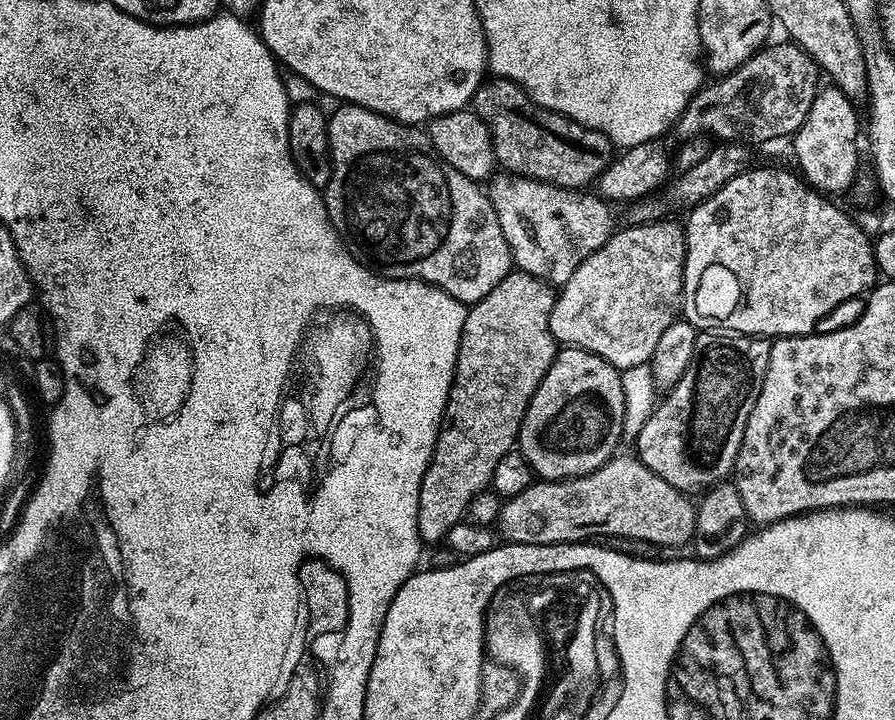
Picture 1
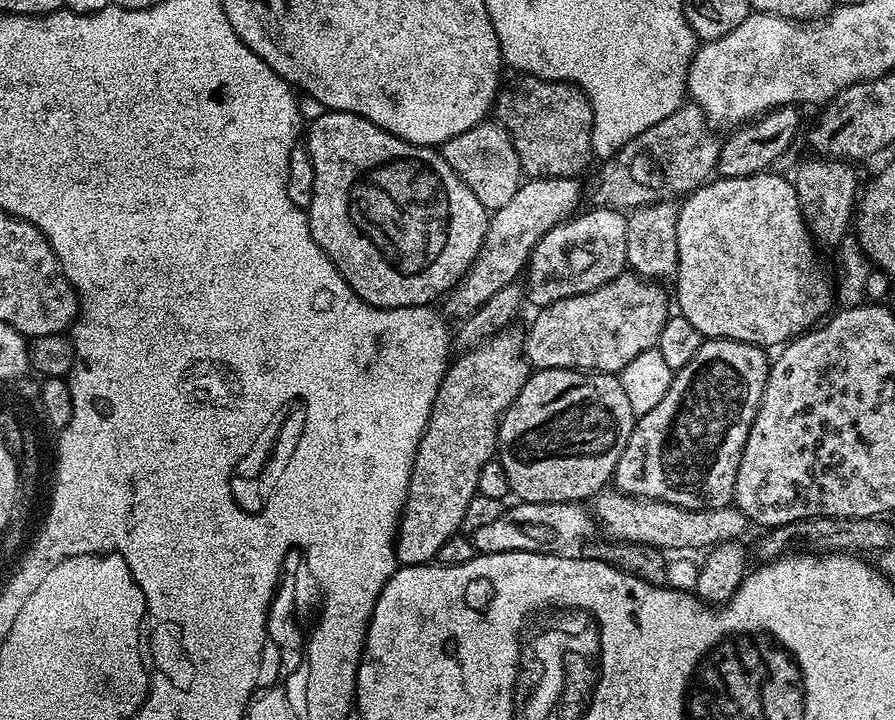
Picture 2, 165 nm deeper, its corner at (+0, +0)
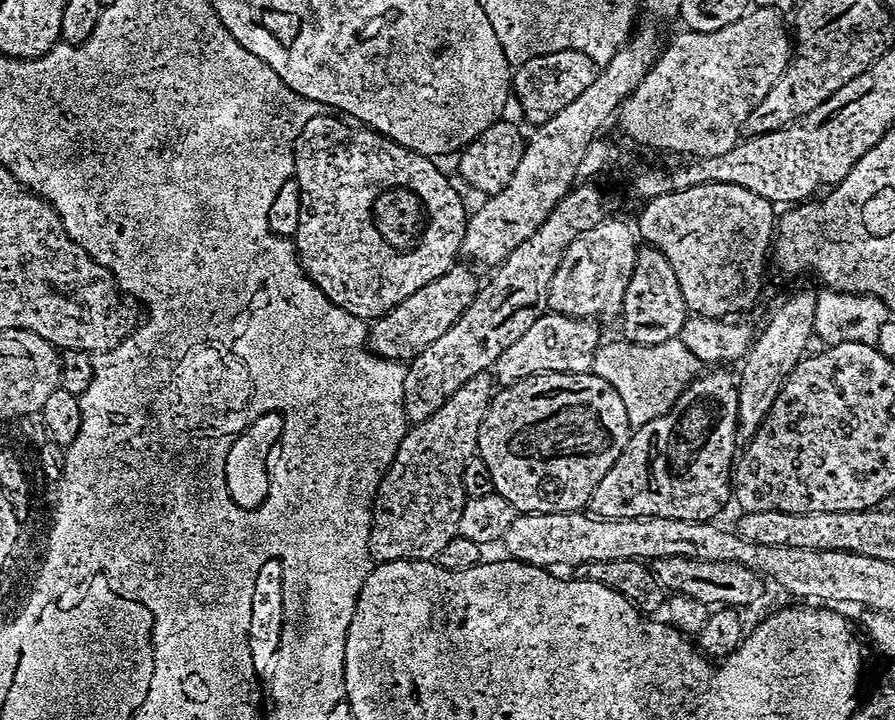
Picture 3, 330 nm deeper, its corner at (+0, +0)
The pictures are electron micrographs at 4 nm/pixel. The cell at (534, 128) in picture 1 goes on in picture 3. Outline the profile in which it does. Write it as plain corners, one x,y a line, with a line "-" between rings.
580,52
552,53
519,65
512,74
511,91
520,99
520,108
533,122
544,122
576,98
598,77
597,65

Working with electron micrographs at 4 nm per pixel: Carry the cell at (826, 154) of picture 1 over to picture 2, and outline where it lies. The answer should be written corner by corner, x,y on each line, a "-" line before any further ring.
812,158
802,163
792,181
798,194
800,209
813,241
821,248
839,247
847,235
846,226
851,223
858,198
856,174
847,161

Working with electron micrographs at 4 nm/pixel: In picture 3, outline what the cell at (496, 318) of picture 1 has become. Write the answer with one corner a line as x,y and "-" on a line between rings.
473,390
462,391
454,397
453,400
445,402
443,407
437,412
431,413
428,422
424,422
417,426
409,427
408,432
404,436
403,443
400,444
400,450
396,455
396,461
389,468
387,477
382,485
382,498
377,499
374,505
374,515
372,517
372,559
382,564
393,564
395,560
430,560
435,561
437,556
442,554
447,544
456,538
460,531
460,519
462,518
462,510
466,503
466,477
470,471
468,463
478,456
480,446
480,434
482,425
486,420
486,407
484,408
484,396
480,392
472,392

